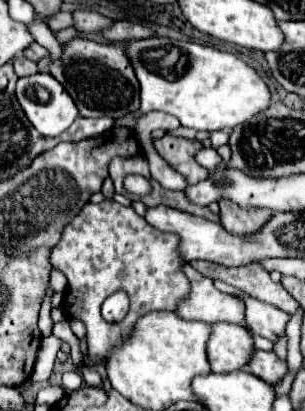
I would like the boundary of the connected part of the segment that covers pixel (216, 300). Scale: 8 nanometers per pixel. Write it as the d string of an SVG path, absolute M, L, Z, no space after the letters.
M184 264L184 272L192 284L192 292L188 298L184 298L176 310L176 314L184 320L198 320L204 324L218 324L218 322L232 322L232 324L240 324L246 328L244 324L244 300L240 300L238 296L232 294L224 294L218 292L212 284L210 278L202 276L198 270L194 270L190 264Z

